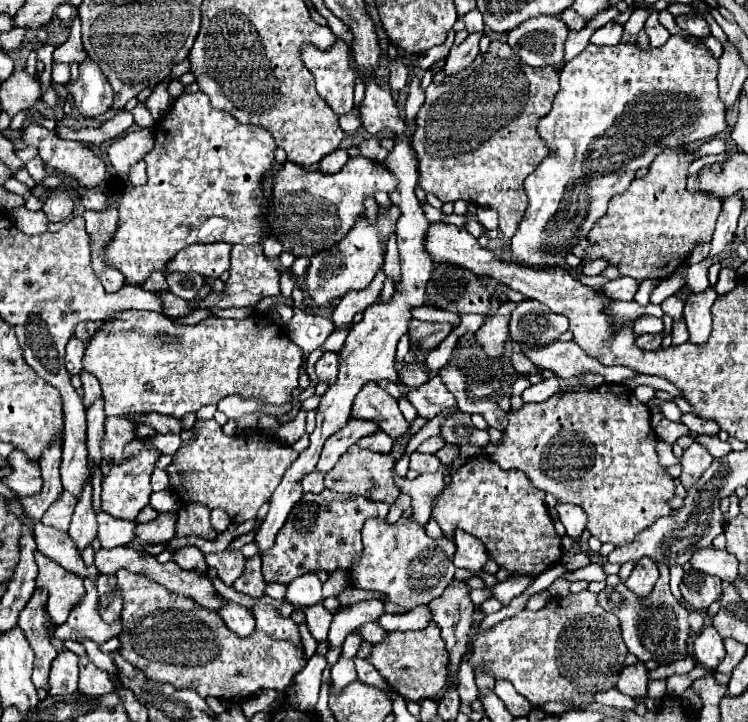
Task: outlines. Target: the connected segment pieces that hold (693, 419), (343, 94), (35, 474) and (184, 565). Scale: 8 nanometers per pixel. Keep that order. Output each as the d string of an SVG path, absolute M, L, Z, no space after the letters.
M683 413L681 423L685 423L693 433L699 433L699 435L717 435L719 433L719 425L715 421L701 419L701 417L691 415L691 413Z
M337 39L327 51L315 49L315 45L303 45L301 59L317 81L317 93L337 111L345 115L353 109L355 73L349 65L349 47L343 39Z
M13 451L7 457L7 461L11 465L11 473L7 477L3 477L1 481L13 493L17 493L19 497L25 497L25 495L33 495L33 493L41 491L43 481L41 481L39 463L29 461L29 457L25 457L25 453L21 453L21 451Z
M187 545L187 547L173 551L173 563L177 563L181 569L195 571L203 577L207 575L207 569L209 569L205 563L205 555L195 545Z

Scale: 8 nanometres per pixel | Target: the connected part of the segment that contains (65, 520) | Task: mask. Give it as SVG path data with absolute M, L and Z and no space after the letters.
M63 489L61 495L59 495L59 499L53 505L49 505L49 509L45 511L45 515L43 515L41 521L45 525L51 525L51 527L57 527L57 529L67 531L69 529L69 521L71 521L71 515L73 515L75 501L77 499L67 489Z

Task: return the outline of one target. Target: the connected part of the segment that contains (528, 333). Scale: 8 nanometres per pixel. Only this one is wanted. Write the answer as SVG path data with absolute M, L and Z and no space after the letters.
M525 299L511 313L509 335L519 345L549 345L567 331L567 319L551 313L543 303Z

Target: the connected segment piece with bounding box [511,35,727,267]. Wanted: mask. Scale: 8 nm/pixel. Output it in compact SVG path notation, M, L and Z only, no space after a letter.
M681 35L669 37L669 41L663 47L659 47L659 49L655 49L655 47L639 49L633 43L619 43L619 45L611 45L611 47L601 47L601 45L589 43L577 57L573 57L571 61L565 63L565 67L559 73L559 81L561 81L561 89L557 91L557 95L553 99L553 109L545 117L541 117L541 121L537 123L537 131L547 141L551 153L525 179L523 187L525 187L525 193L529 197L529 207L527 207L527 213L525 213L525 217L523 217L517 233L511 239L513 263L525 265L525 267L559 267L559 265L565 265L565 255L571 253L571 249L579 241L587 239L587 233L591 231L591 227L605 215L609 199L613 195L617 195L617 193L623 193L631 185L631 181L635 179L635 171L637 169L649 167L651 161L657 157L657 153L661 153L665 149L687 147L687 145L697 143L701 139L713 137L713 135L721 133L727 127L727 123L725 123L725 107L721 105L719 93L717 93L717 59L711 55L711 51L707 47L691 45Z

